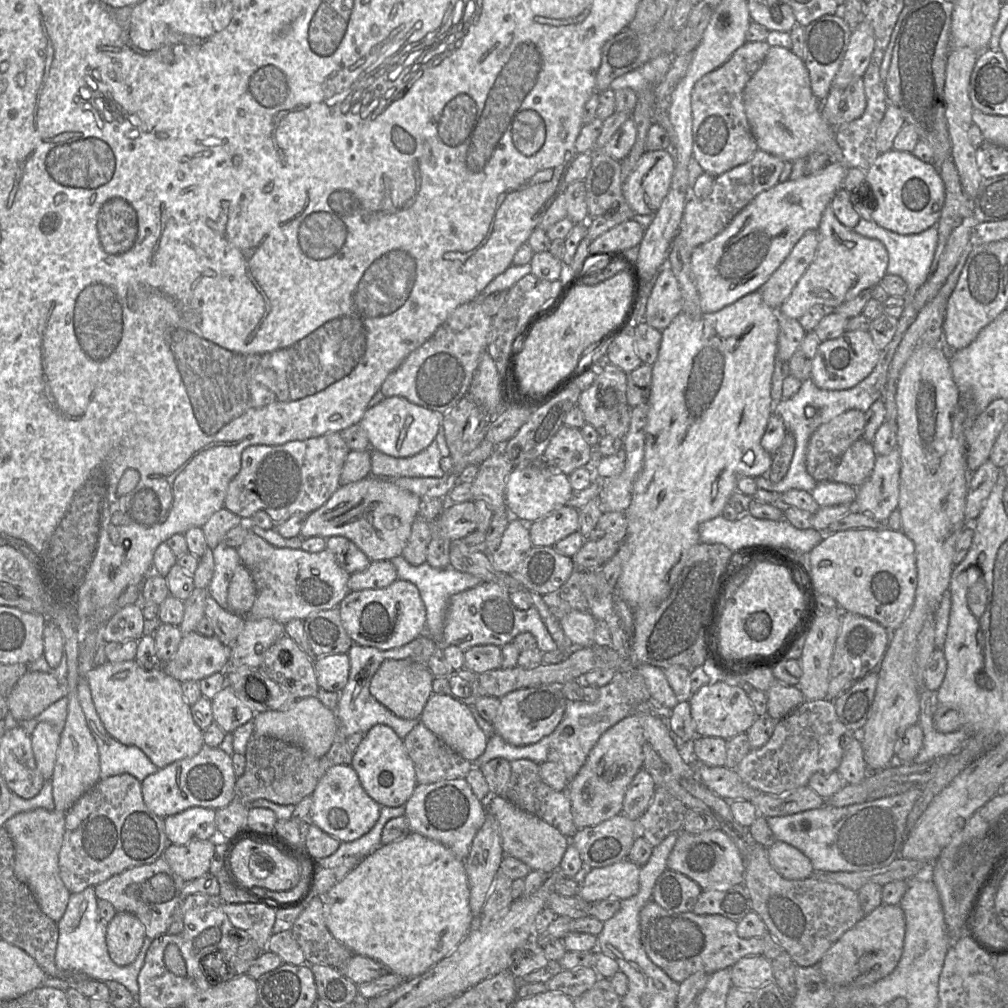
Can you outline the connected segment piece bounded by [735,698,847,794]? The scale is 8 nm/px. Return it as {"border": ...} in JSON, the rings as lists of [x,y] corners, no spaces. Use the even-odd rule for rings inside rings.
{"border":[[[832,700],[804,701],[778,720],[767,744],[750,750],[735,770],[746,784],[762,793],[781,794],[805,786],[816,772],[837,771],[843,756],[841,739],[846,731]]]}

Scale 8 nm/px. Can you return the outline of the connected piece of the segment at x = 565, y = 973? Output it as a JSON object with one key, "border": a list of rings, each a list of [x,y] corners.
{"border":[[[577,967],[574,969],[558,969],[552,978],[544,983],[548,991],[562,993],[574,999],[589,990],[599,979],[593,967]]]}

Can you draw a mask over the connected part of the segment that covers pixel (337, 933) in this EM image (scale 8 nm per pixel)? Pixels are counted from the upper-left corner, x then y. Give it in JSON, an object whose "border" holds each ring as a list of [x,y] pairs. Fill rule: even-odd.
{"border":[[[412,832],[406,837],[389,844],[380,845],[375,851],[363,858],[342,881],[333,886],[326,895],[324,901],[325,923],[332,936],[342,945],[349,948],[354,954],[362,955],[385,965],[390,973],[410,979],[420,976],[432,968],[435,964],[449,955],[458,944],[468,935],[473,928],[473,915],[469,906],[470,889],[465,871],[464,861],[459,859],[445,845],[427,838],[419,833]]]}

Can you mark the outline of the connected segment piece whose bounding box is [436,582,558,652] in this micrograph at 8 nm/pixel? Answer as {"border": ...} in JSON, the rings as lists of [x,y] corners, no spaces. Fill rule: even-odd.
{"border":[[[483,582],[450,598],[443,637],[436,644],[437,649],[456,646],[464,652],[479,645],[491,644],[502,647],[523,632],[529,632],[535,637],[536,646],[542,652],[558,649],[535,607],[531,606],[528,610],[517,609],[511,602],[510,592],[506,588],[494,582]]]}

